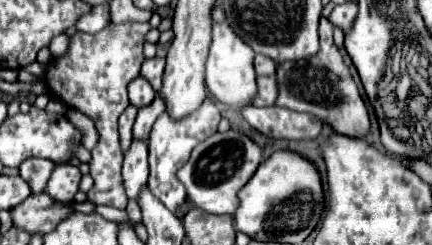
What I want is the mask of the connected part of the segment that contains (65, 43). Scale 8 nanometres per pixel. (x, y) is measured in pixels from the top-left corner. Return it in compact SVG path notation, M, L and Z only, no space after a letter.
M61 34L61 36L57 36L57 38L53 38L53 42L51 42L51 54L53 54L53 58L61 58L61 56L65 56L67 52L69 52L69 36L67 34Z

